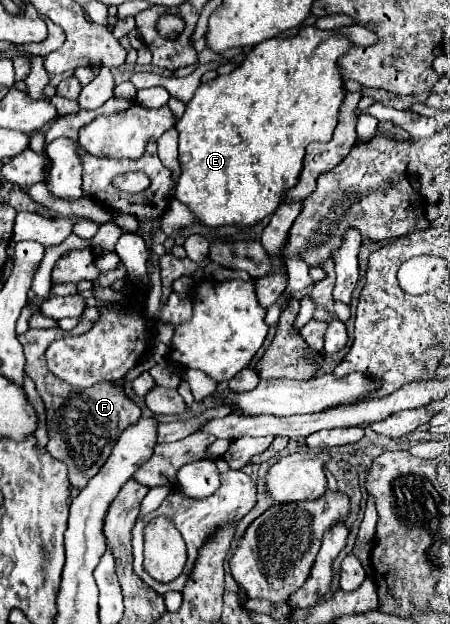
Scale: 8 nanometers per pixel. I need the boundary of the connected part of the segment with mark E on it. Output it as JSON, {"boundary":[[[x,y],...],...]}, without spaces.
{"boundary":[[[306,27],[296,37],[256,45],[238,69],[228,75],[218,75],[196,89],[184,115],[176,123],[180,175],[174,199],[192,211],[198,225],[208,229],[224,225],[252,227],[276,211],[284,193],[292,189],[300,177],[306,145],[312,141],[328,141],[336,129],[338,109],[344,99],[344,79],[336,61],[350,45],[342,35]]]}

